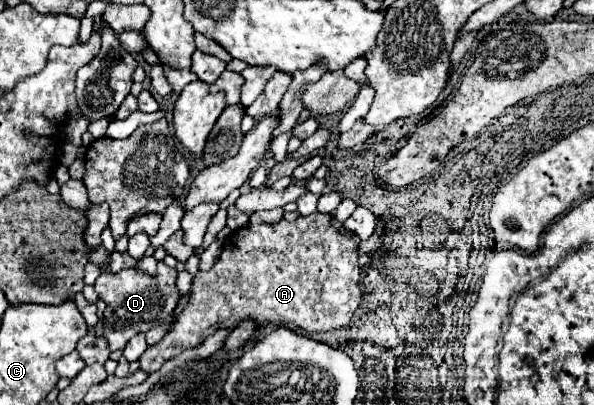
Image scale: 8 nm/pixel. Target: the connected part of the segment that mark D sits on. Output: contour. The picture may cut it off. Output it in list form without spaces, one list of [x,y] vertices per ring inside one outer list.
[[[100,244],[90,254],[88,260],[96,266],[100,266],[104,272],[96,278],[96,292],[106,302],[104,312],[104,338],[110,344],[110,350],[124,350],[126,342],[136,334],[146,334],[150,328],[160,326],[176,308],[180,300],[180,292],[176,288],[176,270],[166,266],[164,262],[158,262],[158,270],[154,276],[150,276],[144,270],[120,270],[120,272],[108,272],[110,264],[110,252]]]

